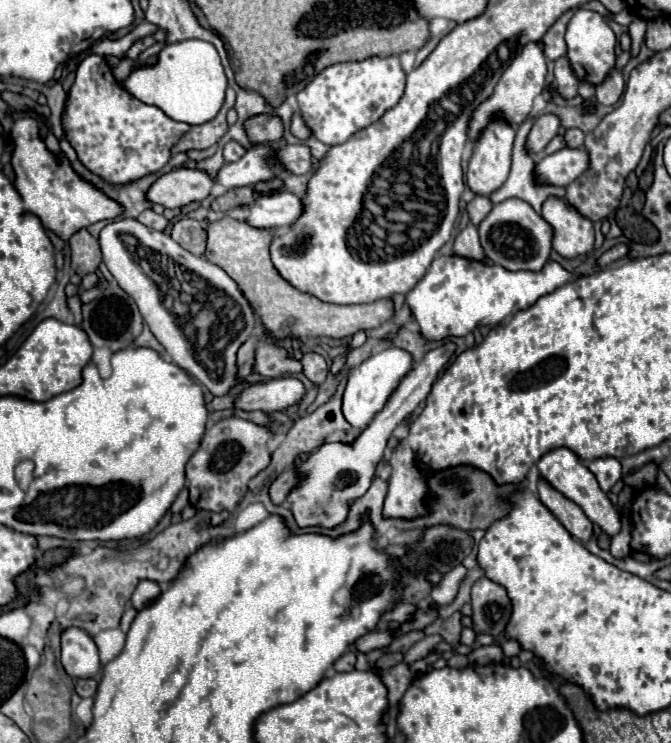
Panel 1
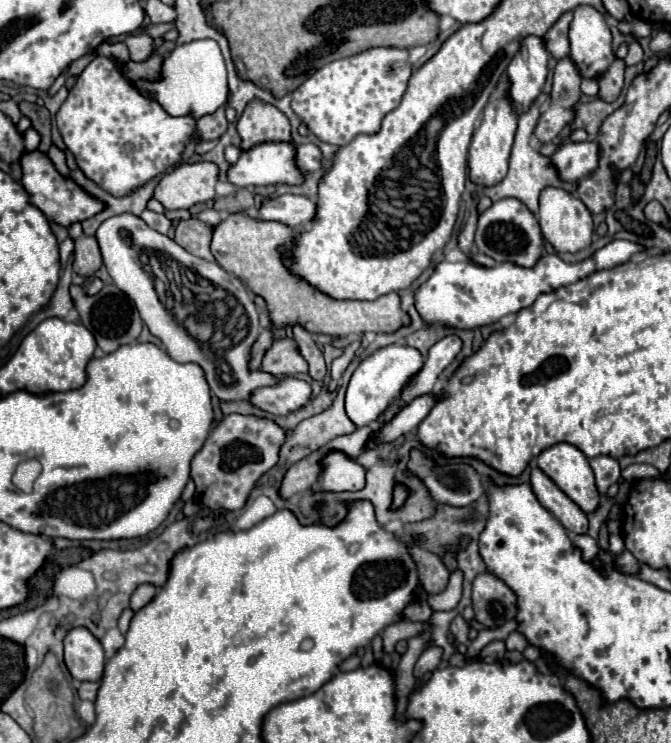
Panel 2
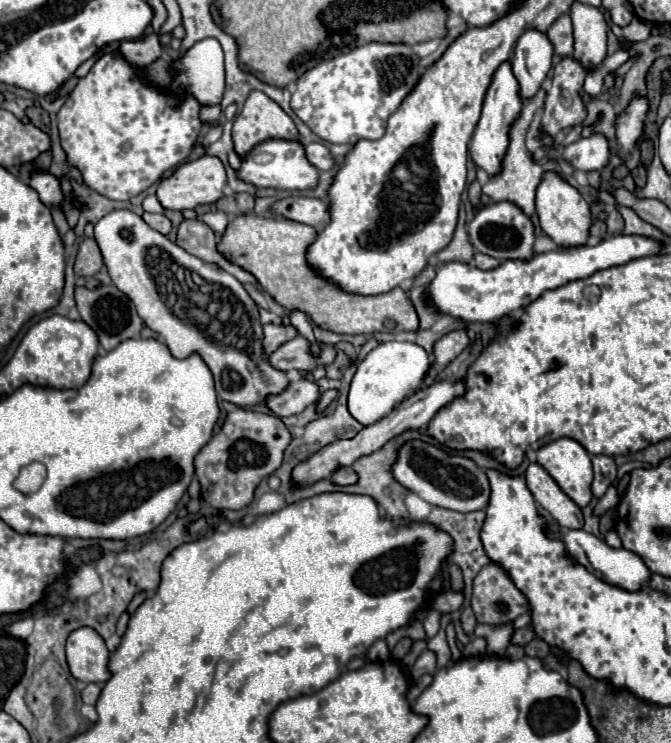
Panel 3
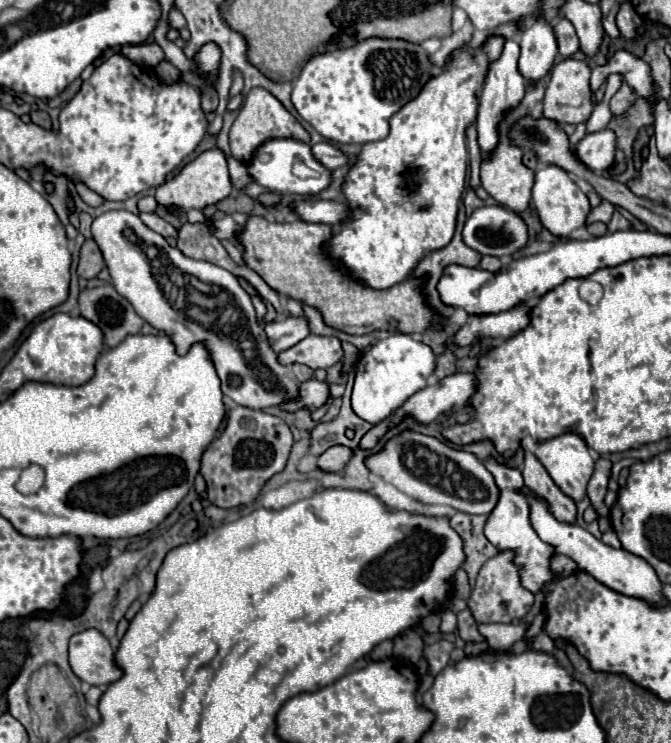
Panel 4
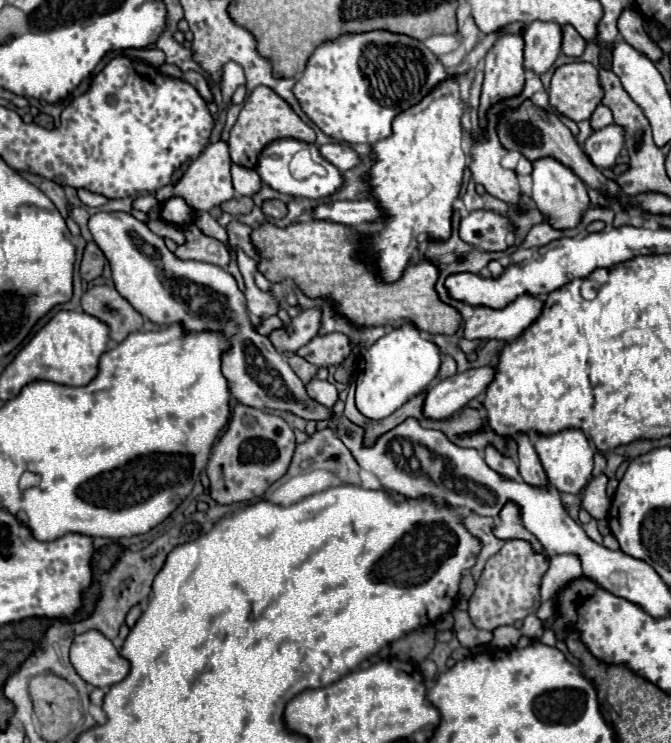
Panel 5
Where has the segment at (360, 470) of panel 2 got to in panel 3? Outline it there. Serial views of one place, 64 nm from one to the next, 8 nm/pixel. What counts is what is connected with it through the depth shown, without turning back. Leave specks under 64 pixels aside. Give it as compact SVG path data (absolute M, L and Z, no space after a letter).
M338 468L330 478L330 482L336 486L350 486L350 484L356 484L356 480L358 480L356 472L352 472L348 468Z

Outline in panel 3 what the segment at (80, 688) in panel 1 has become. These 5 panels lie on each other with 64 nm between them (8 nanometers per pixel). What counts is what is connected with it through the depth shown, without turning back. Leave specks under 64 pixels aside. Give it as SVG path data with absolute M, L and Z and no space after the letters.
M88 684L88 686L80 692L80 696L82 696L82 700L84 700L86 704L96 704L96 700L98 700L98 696L100 696L100 690L102 690L100 684Z

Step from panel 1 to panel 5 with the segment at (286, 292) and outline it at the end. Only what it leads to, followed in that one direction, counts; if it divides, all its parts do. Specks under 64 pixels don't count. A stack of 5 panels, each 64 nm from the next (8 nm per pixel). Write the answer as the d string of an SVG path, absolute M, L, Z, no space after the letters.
M312 220L296 222L286 228L278 228L270 222L256 226L250 240L258 252L258 270L272 282L292 280L310 298L326 298L332 302L334 314L344 316L354 328L416 324L420 332L428 334L454 334L460 326L460 314L442 304L434 290L438 268L428 260L410 264L402 278L394 284L384 284L376 278L374 270L356 258L360 248L360 234L348 230L342 224Z

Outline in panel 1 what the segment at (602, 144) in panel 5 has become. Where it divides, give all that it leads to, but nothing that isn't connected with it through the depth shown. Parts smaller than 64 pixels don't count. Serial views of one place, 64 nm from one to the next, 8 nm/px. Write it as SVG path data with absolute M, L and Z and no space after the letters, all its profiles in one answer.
M562 148L536 162L536 184L568 186L588 168L584 148Z

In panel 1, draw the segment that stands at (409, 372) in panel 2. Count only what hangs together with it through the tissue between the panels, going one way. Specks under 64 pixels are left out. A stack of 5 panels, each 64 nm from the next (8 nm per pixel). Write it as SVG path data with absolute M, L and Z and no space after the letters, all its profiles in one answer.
M386 348L376 354L372 354L368 360L364 360L360 366L356 366L350 376L342 398L342 414L354 428L366 428L376 412L380 412L388 400L388 396L394 392L402 376L414 366L412 356L402 348Z

